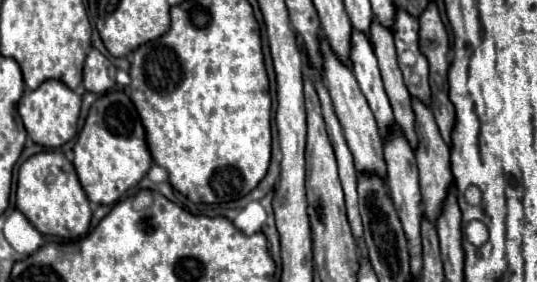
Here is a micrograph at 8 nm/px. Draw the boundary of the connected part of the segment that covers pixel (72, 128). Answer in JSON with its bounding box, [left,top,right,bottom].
[19,79,81,147]

